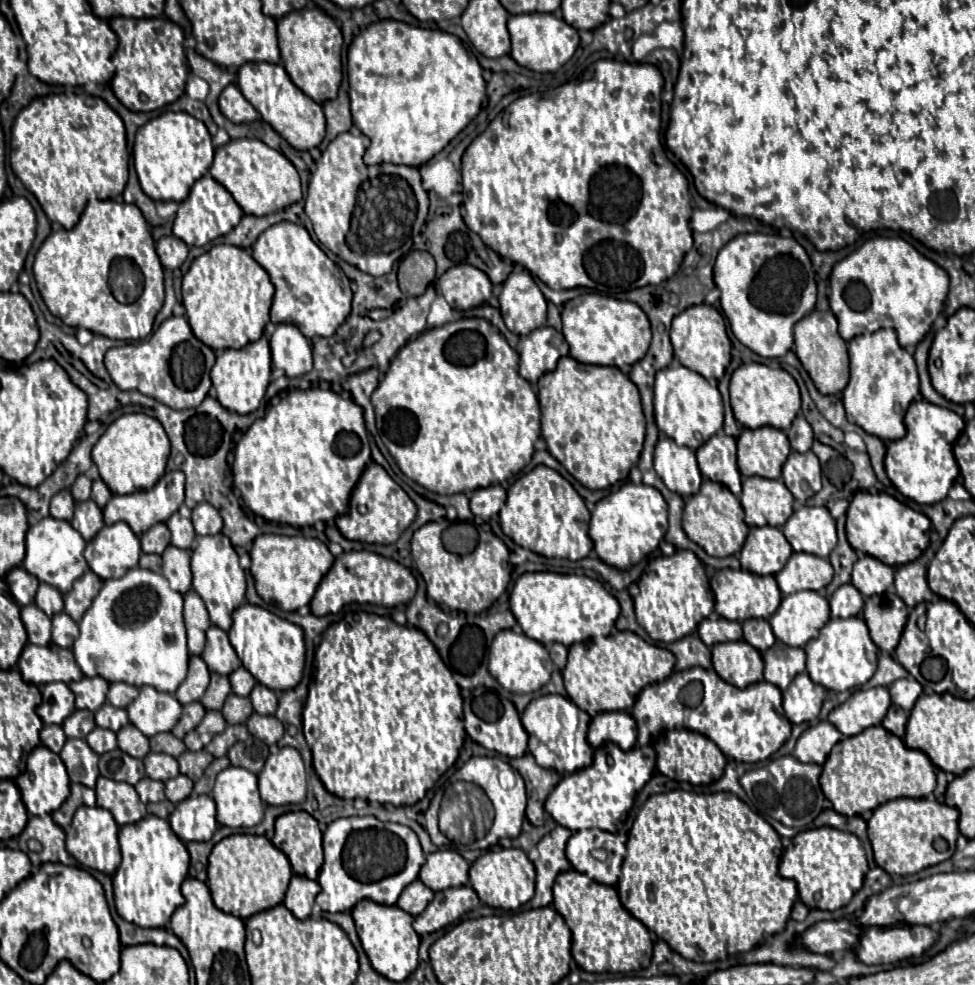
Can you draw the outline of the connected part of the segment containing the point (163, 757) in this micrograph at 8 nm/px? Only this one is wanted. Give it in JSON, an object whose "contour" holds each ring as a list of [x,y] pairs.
{"contour":[[[148,753],[142,761],[146,765],[146,775],[158,781],[168,781],[180,773],[178,761],[166,753]]]}

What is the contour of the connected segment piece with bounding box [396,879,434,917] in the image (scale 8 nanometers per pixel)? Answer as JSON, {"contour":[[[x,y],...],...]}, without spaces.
{"contour":[[[416,879],[402,891],[396,905],[416,917],[418,913],[422,913],[426,909],[426,905],[432,901],[432,897],[434,897],[434,891],[430,887],[426,887],[420,879]]]}

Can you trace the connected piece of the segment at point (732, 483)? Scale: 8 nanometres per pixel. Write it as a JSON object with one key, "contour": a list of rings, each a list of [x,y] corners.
{"contour":[[[726,433],[712,435],[696,449],[698,467],[710,481],[720,481],[734,495],[740,495],[740,471],[736,465],[736,439]]]}

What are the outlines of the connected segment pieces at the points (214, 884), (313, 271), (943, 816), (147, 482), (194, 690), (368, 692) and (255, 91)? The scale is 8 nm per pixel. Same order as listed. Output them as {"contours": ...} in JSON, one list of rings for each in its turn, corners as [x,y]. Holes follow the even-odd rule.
{"contours":[[[[228,835],[214,845],[208,857],[208,889],[212,893],[214,905],[224,913],[240,919],[248,919],[252,913],[270,909],[282,903],[288,881],[292,877],[292,867],[288,857],[272,845],[264,835]]],[[[280,221],[268,227],[252,245],[252,257],[266,269],[276,289],[270,309],[272,323],[292,323],[308,339],[330,337],[348,317],[353,292],[342,269],[312,241],[306,227]]],[[[900,797],[886,801],[880,807],[876,807],[872,811],[872,817],[868,819],[868,835],[874,849],[874,859],[878,867],[888,871],[890,875],[912,875],[930,865],[950,859],[956,847],[958,833],[958,809],[938,803],[932,797]],[[938,837],[948,843],[946,851],[938,851],[934,847],[934,839]]],[[[128,413],[116,419],[92,449],[92,461],[96,463],[102,481],[112,493],[136,493],[140,489],[152,489],[164,475],[170,455],[170,441],[164,427],[144,413]]],[[[192,655],[190,657],[190,665],[188,665],[188,675],[182,681],[182,685],[176,689],[174,695],[176,695],[176,699],[182,705],[192,703],[192,701],[198,701],[204,695],[204,691],[208,687],[208,681],[210,681],[210,671],[204,665],[202,657]]],[[[358,611],[358,613],[346,613],[338,623],[332,623],[326,631],[324,631],[324,637],[322,637],[322,643],[318,645],[318,649],[316,649],[316,657],[314,657],[314,669],[312,669],[312,681],[310,681],[310,687],[308,687],[308,699],[306,699],[306,705],[304,705],[304,713],[302,713],[302,732],[303,735],[308,741],[308,745],[310,745],[310,751],[312,751],[312,765],[314,765],[314,771],[316,771],[316,775],[320,777],[320,781],[324,783],[324,787],[332,793],[332,795],[336,795],[336,797],[340,797],[340,799],[356,799],[356,797],[360,797],[360,799],[368,799],[368,801],[378,801],[378,803],[392,803],[392,805],[414,805],[416,801],[420,801],[424,795],[426,795],[426,791],[438,781],[438,777],[448,769],[448,767],[452,767],[454,765],[454,761],[458,759],[458,753],[463,746],[464,740],[469,738],[467,735],[464,723],[463,723],[463,706],[464,706],[464,691],[470,691],[468,689],[461,689],[458,685],[456,685],[456,681],[454,681],[454,677],[452,677],[452,673],[450,673],[450,669],[444,665],[444,661],[440,659],[440,653],[438,653],[438,649],[432,645],[432,641],[420,631],[420,629],[416,629],[416,627],[410,627],[410,625],[398,625],[394,619],[390,619],[390,617],[382,617],[382,615],[374,615],[374,613],[366,613],[366,611]]],[[[244,63],[238,69],[238,87],[244,93],[244,97],[254,105],[254,109],[262,115],[262,119],[268,121],[292,147],[310,149],[320,145],[320,141],[324,139],[326,119],[322,105],[310,99],[292,83],[282,63]]]]}

